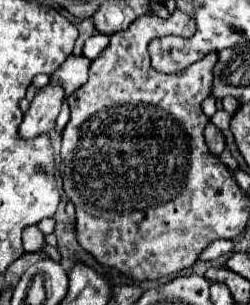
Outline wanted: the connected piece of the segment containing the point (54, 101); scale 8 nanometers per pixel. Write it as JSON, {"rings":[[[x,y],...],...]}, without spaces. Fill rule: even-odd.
{"rings":[[[59,85],[43,87],[31,101],[31,107],[23,117],[23,123],[19,127],[21,139],[31,141],[37,135],[47,135],[49,131],[53,131],[57,115],[61,111],[61,103],[63,103],[63,87]]]}

